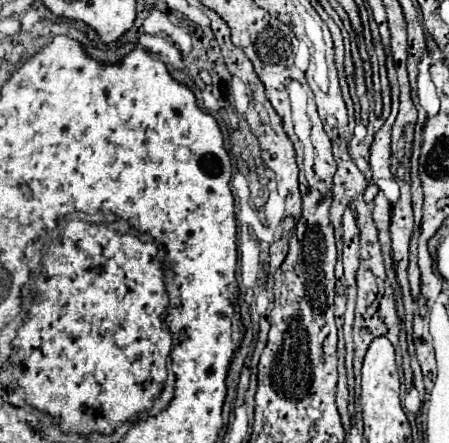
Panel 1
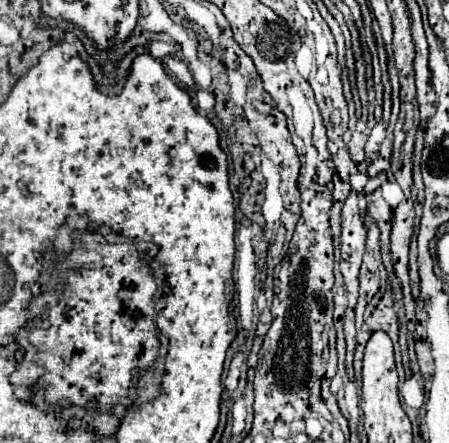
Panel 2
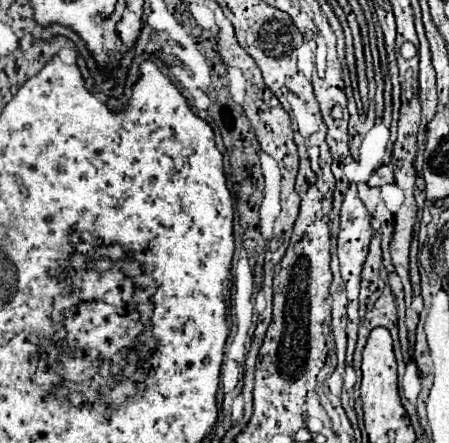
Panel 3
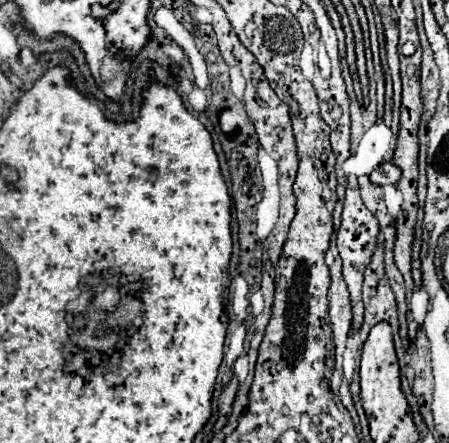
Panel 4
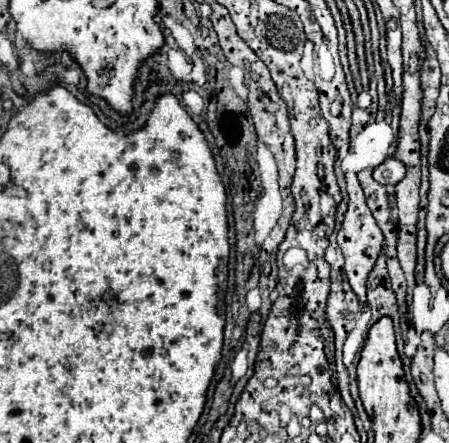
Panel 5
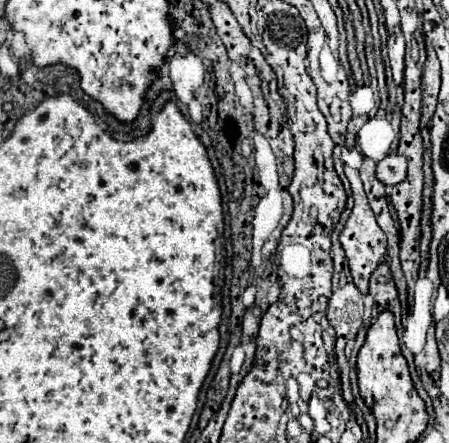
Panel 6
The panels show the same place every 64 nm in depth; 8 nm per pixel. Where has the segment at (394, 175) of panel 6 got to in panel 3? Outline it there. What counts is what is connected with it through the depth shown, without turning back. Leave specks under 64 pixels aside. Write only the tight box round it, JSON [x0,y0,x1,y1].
[368,166,394,186]

